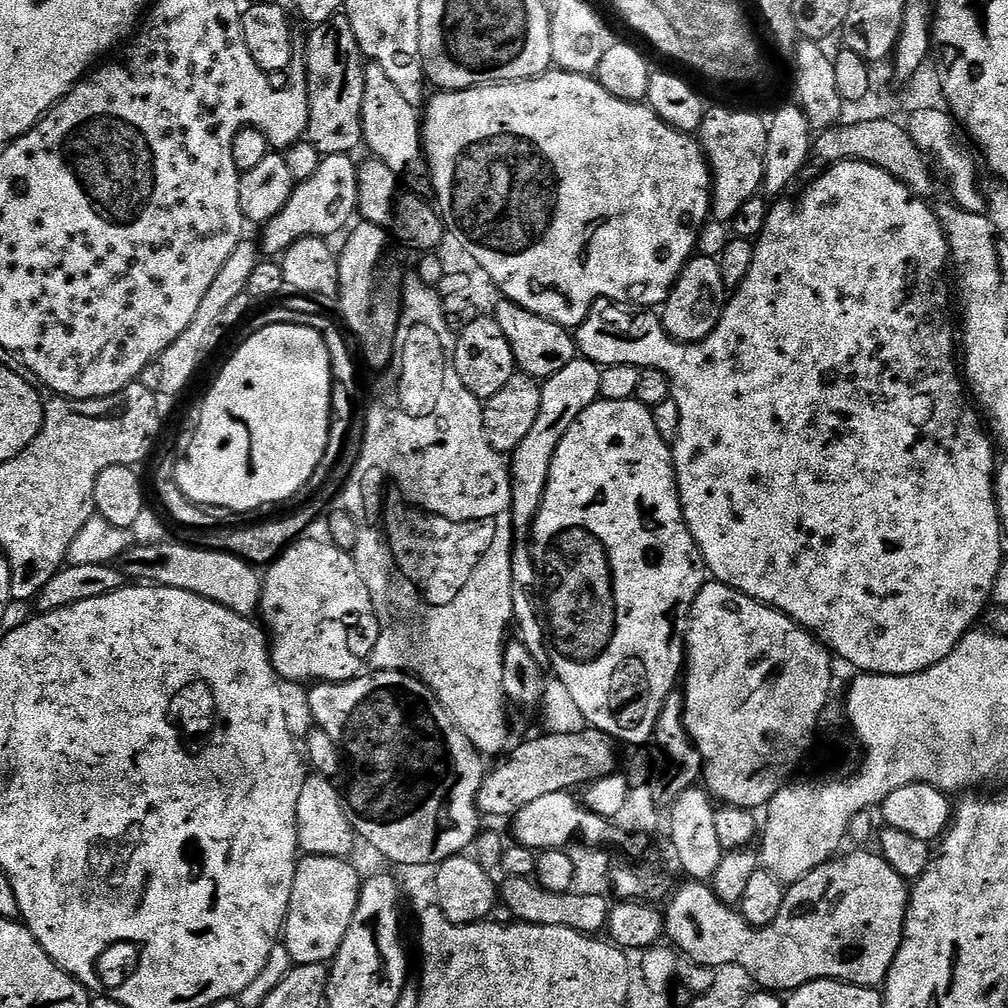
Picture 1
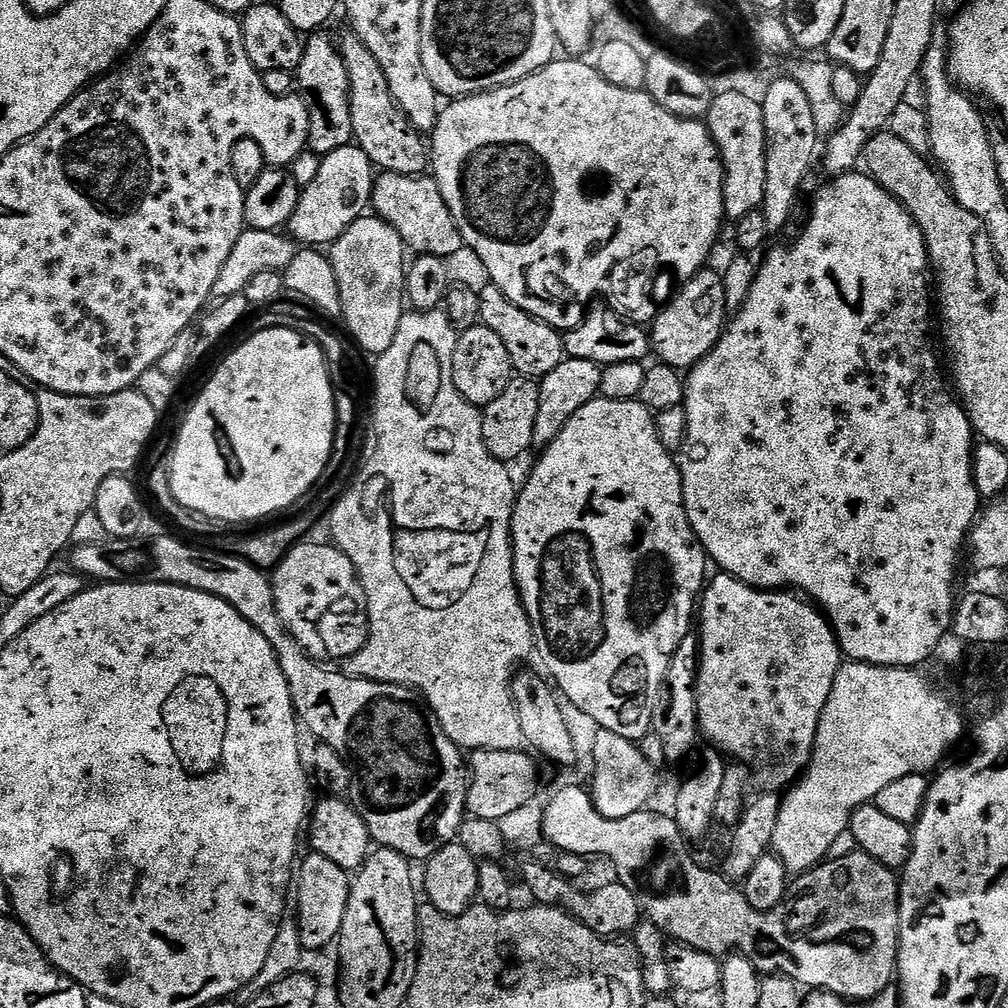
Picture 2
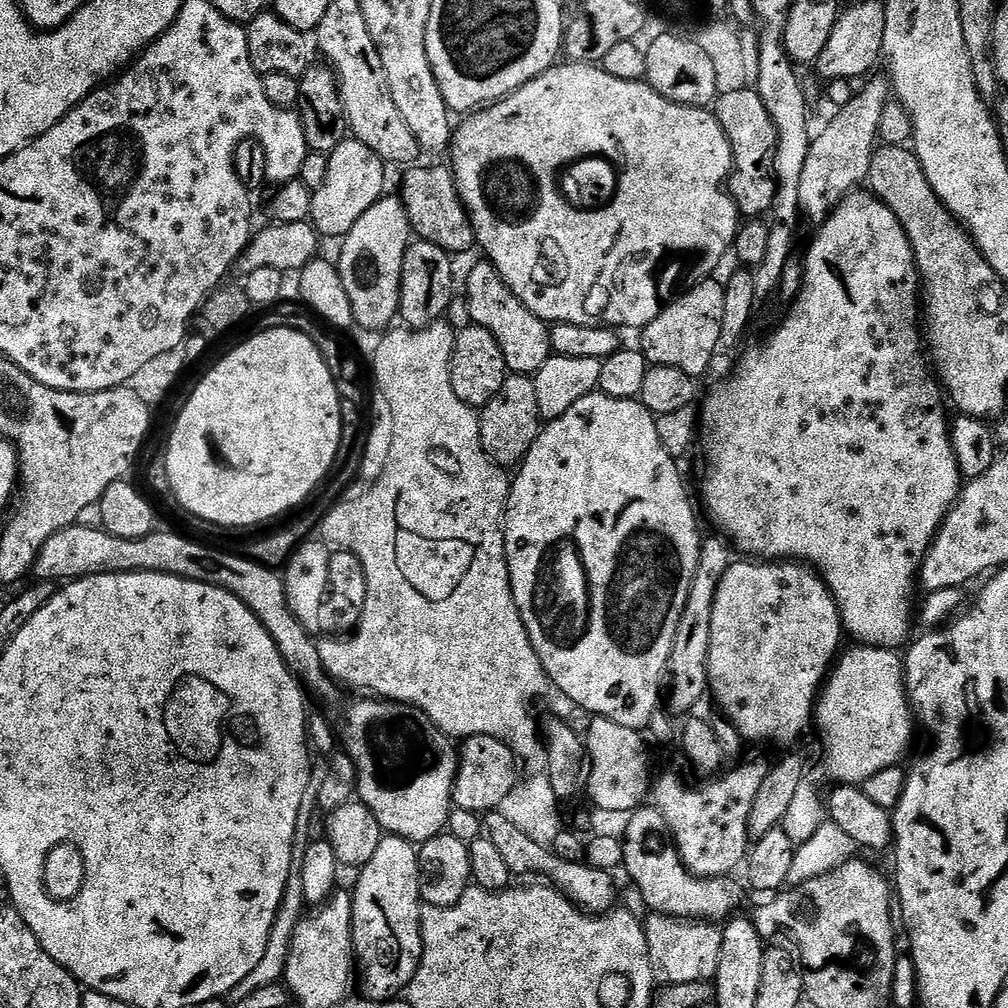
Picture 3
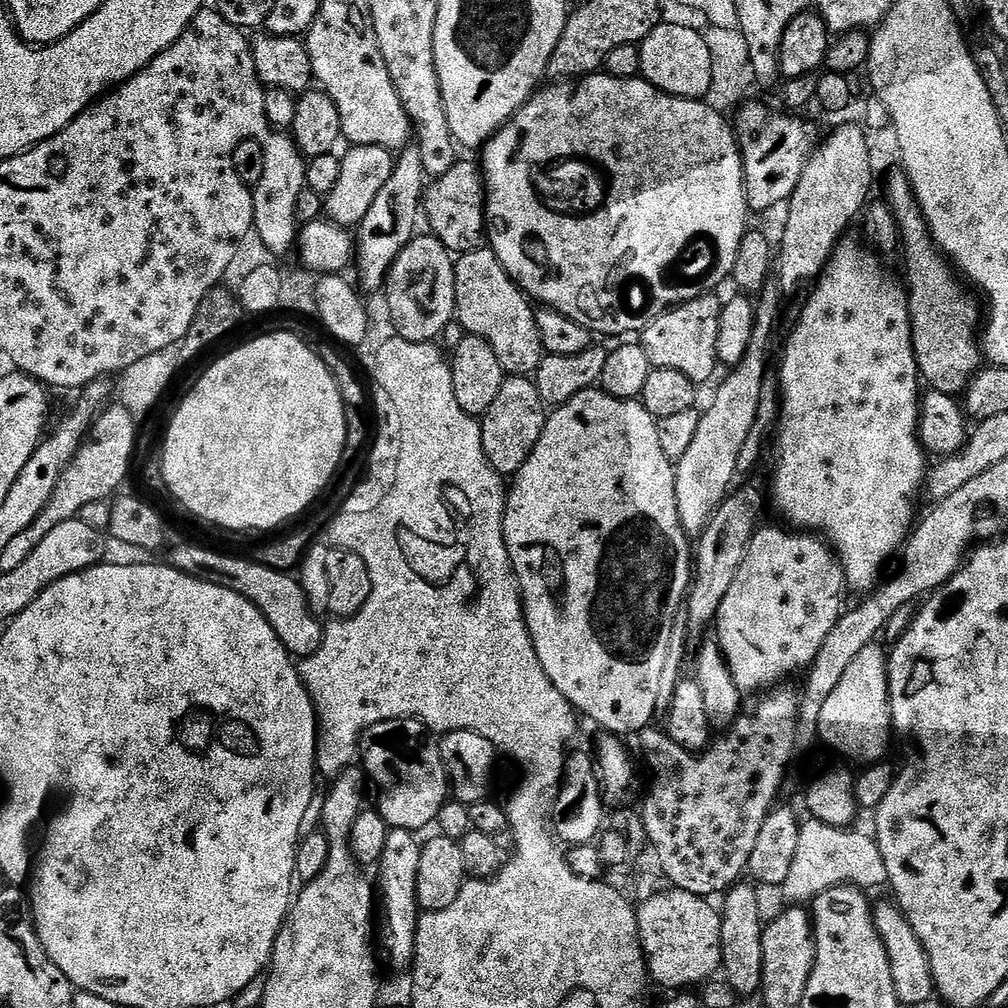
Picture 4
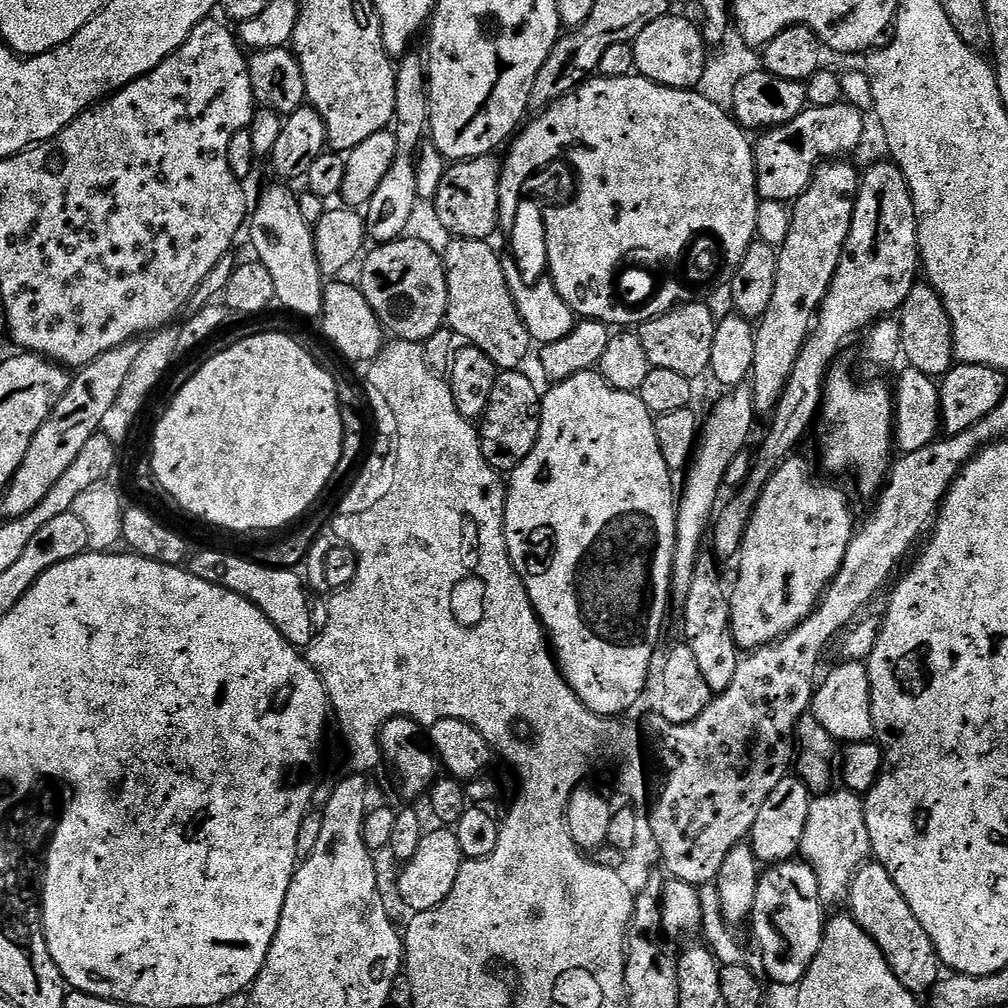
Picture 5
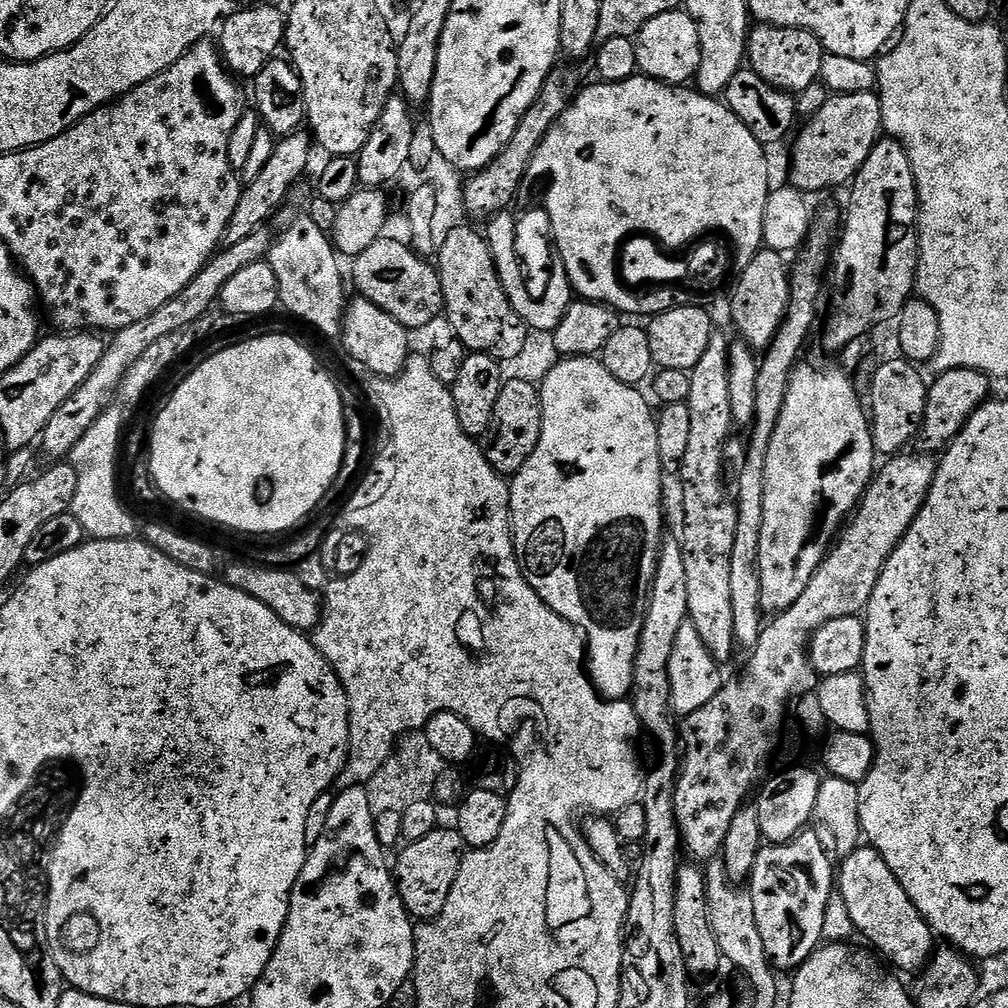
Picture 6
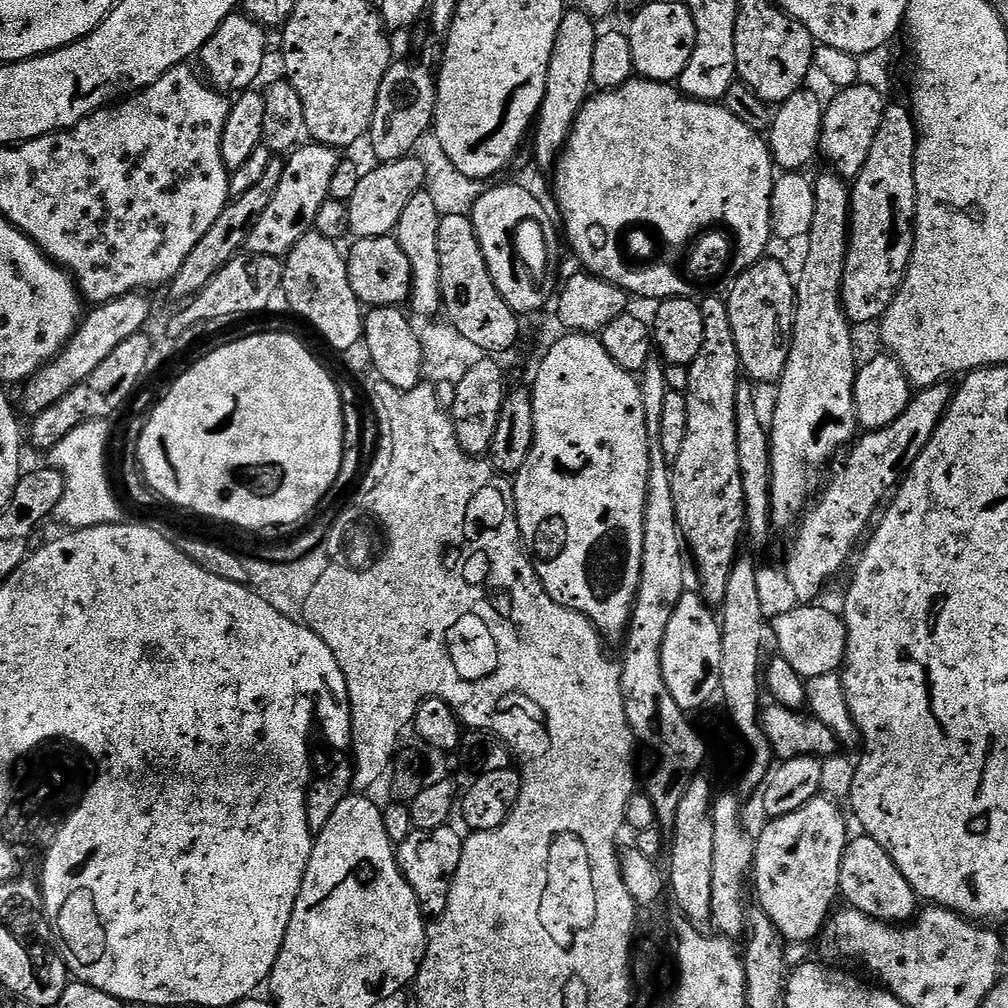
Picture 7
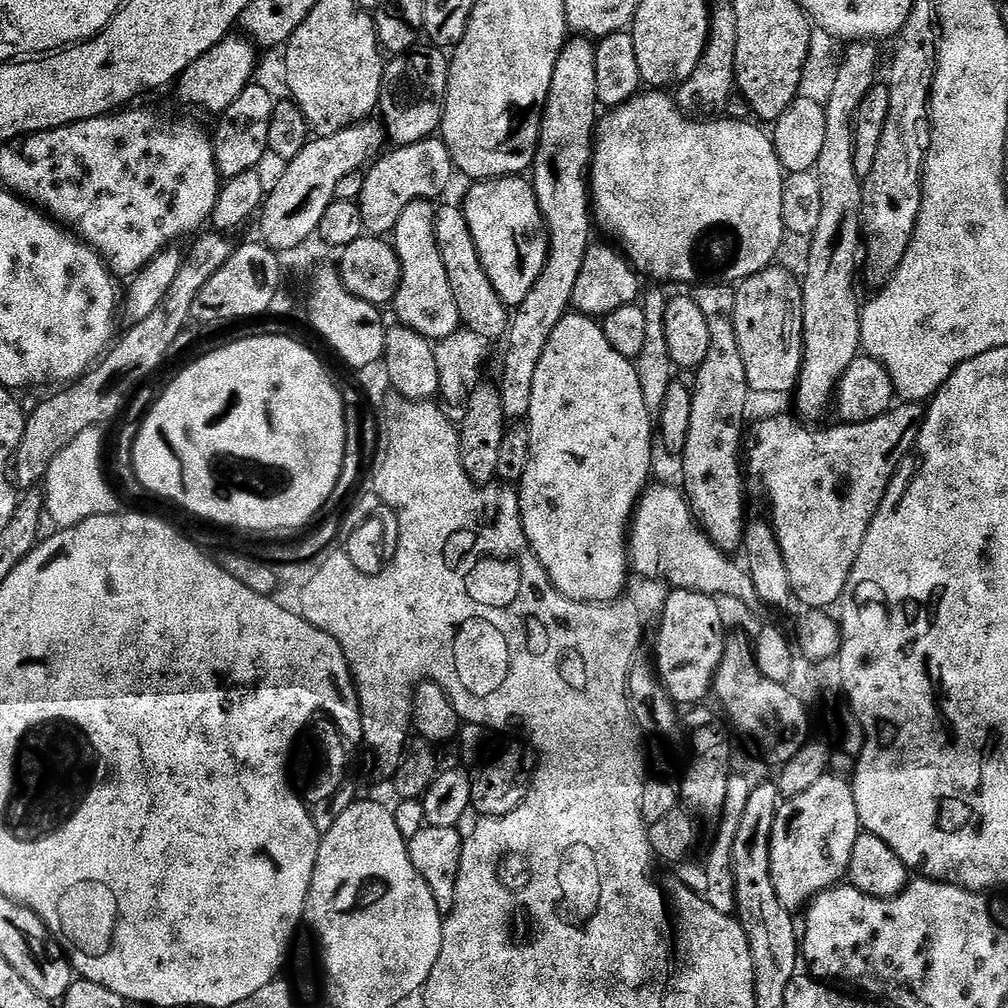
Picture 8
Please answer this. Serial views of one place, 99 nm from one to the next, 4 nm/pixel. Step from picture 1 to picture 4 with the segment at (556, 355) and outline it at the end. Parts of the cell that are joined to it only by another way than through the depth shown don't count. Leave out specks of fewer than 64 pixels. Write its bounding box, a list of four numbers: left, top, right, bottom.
[454,246,546,377]

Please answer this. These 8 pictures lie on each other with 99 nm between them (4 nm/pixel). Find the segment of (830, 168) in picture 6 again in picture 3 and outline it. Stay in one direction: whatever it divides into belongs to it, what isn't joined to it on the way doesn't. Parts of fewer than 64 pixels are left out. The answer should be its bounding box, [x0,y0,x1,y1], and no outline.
[714,87,776,218]

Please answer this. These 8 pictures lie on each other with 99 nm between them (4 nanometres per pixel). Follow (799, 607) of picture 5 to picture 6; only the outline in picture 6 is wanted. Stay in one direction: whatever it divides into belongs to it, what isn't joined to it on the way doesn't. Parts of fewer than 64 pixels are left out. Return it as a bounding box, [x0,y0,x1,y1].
[757,362,878,610]

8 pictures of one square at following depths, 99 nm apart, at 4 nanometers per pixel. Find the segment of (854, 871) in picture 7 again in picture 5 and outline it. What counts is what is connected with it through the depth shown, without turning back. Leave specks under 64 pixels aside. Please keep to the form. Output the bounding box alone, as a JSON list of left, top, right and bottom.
[846,863,942,994]

